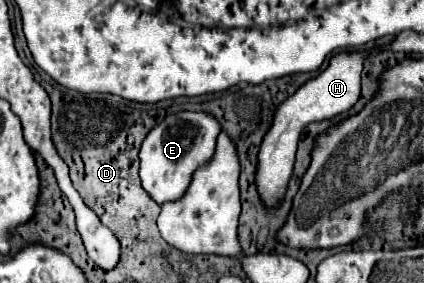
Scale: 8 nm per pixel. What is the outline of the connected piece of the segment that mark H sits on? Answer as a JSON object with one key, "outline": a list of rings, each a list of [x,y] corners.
{"outline":[[[359,50],[359,52],[341,52],[335,54],[329,66],[309,82],[305,82],[293,96],[289,96],[275,112],[273,124],[263,136],[259,154],[257,154],[257,172],[255,172],[255,186],[265,208],[277,208],[287,192],[287,184],[293,176],[295,166],[295,152],[301,130],[323,118],[333,118],[337,114],[347,112],[359,100],[359,84],[361,84],[361,70],[365,60],[373,54],[373,50]]]}

